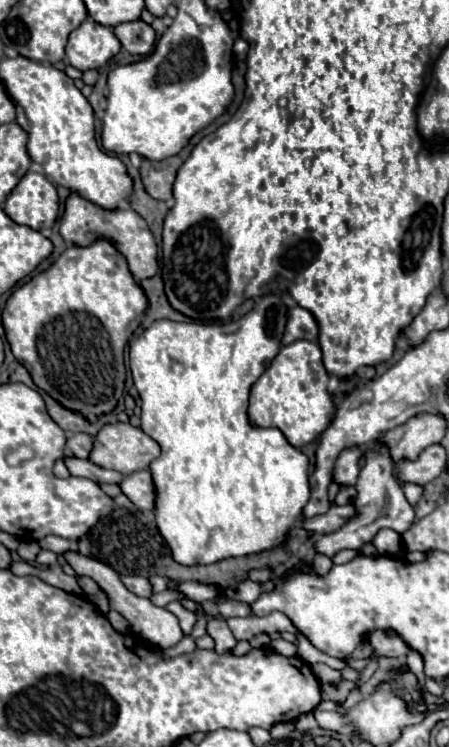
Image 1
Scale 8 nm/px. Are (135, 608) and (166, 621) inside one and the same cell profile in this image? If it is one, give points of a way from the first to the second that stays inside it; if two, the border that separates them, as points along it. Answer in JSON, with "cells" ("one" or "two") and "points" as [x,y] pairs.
{"cells":"one","points":[[151,616]]}

